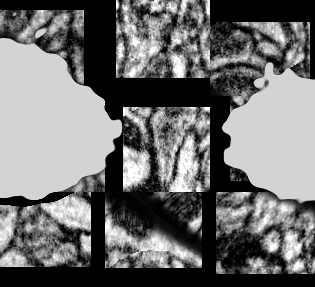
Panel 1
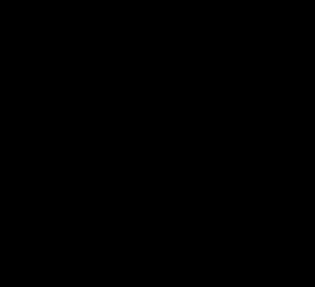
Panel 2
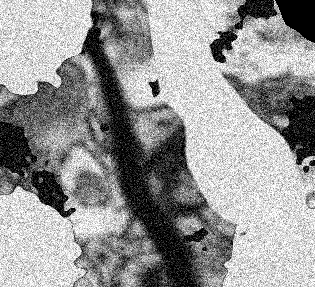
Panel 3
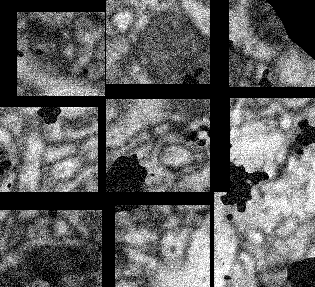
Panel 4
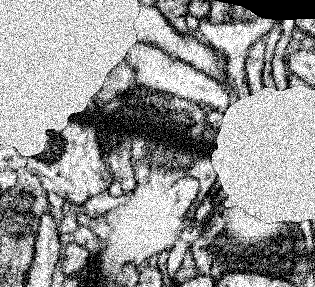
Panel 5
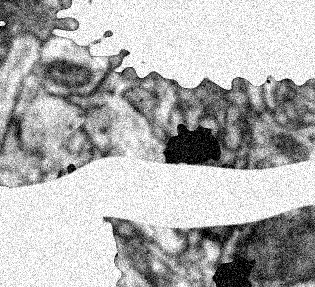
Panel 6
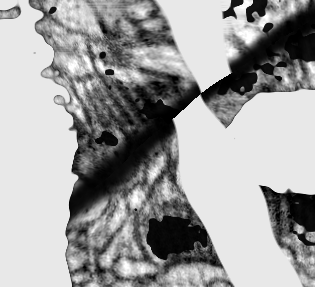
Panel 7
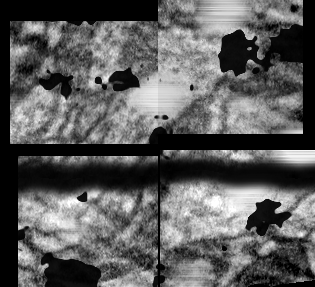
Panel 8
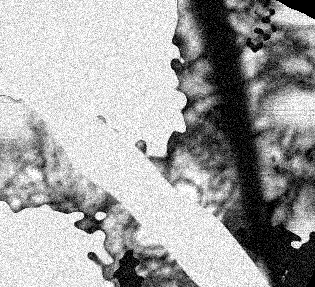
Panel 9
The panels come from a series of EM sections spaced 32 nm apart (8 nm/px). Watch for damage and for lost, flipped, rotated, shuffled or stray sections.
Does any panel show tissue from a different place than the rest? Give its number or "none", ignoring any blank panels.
8

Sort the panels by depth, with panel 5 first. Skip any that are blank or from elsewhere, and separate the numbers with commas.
5, 1, 7, 3, 9, 4, 6

